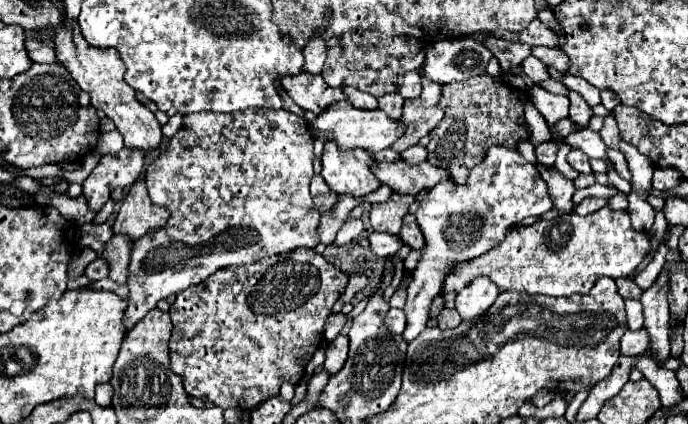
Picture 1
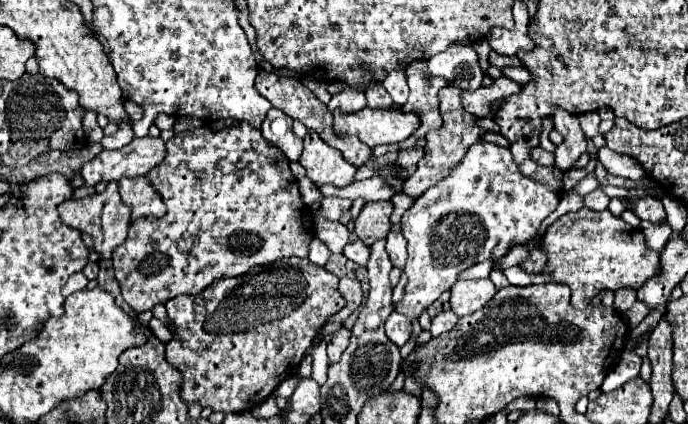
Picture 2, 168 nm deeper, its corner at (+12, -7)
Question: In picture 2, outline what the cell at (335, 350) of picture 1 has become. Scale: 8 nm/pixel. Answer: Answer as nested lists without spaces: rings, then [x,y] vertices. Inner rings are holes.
[[[342,327],[340,331],[336,331],[336,333],[332,335],[332,339],[330,339],[330,343],[328,343],[330,363],[336,363],[336,361],[342,357],[344,349],[348,347],[348,343],[350,343],[350,329]]]

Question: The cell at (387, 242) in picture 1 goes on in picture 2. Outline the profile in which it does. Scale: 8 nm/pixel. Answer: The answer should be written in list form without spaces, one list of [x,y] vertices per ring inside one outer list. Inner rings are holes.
[[[360,241],[348,243],[342,253],[344,253],[346,259],[350,259],[350,261],[354,261],[358,265],[366,265],[368,263],[368,247],[364,243],[360,243]]]

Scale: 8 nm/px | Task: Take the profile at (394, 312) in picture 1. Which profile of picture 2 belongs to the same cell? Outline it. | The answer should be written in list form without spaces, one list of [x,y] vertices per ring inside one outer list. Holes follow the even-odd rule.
[[[392,313],[386,321],[386,335],[392,343],[396,343],[398,347],[402,347],[410,337],[412,337],[412,323],[406,315],[402,313]]]

